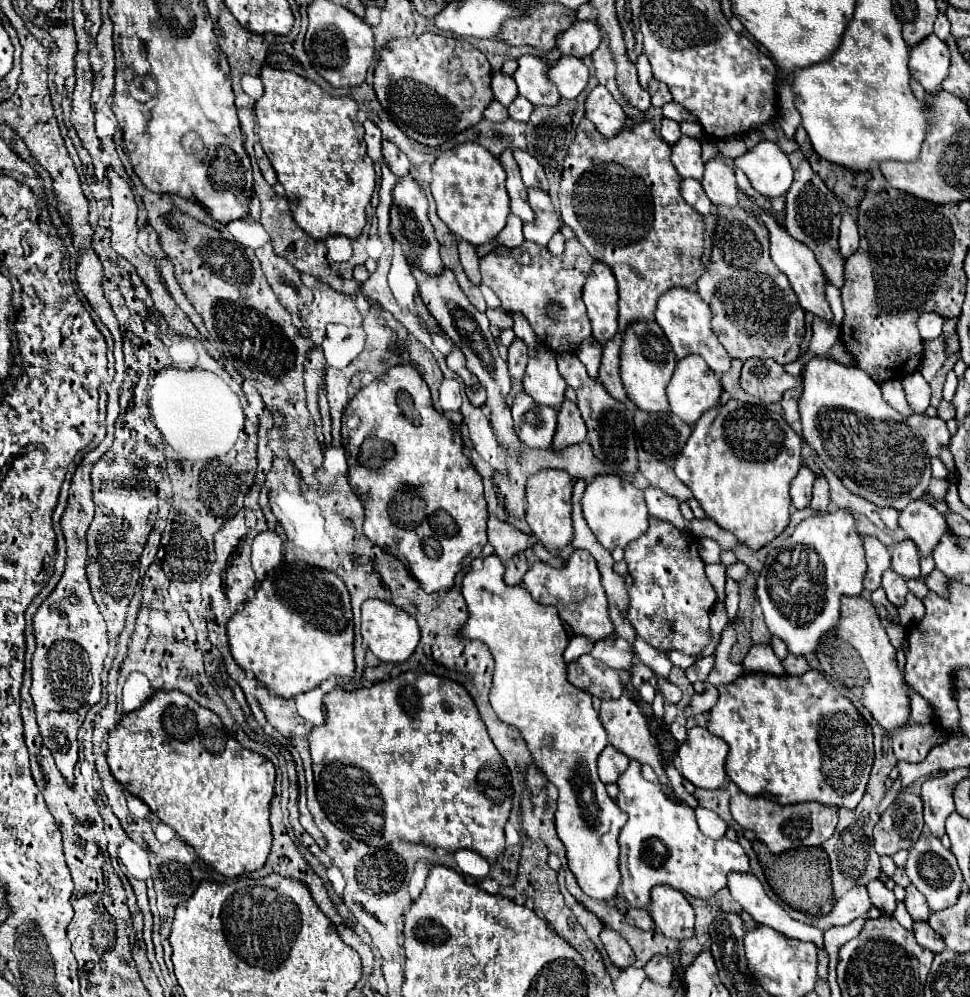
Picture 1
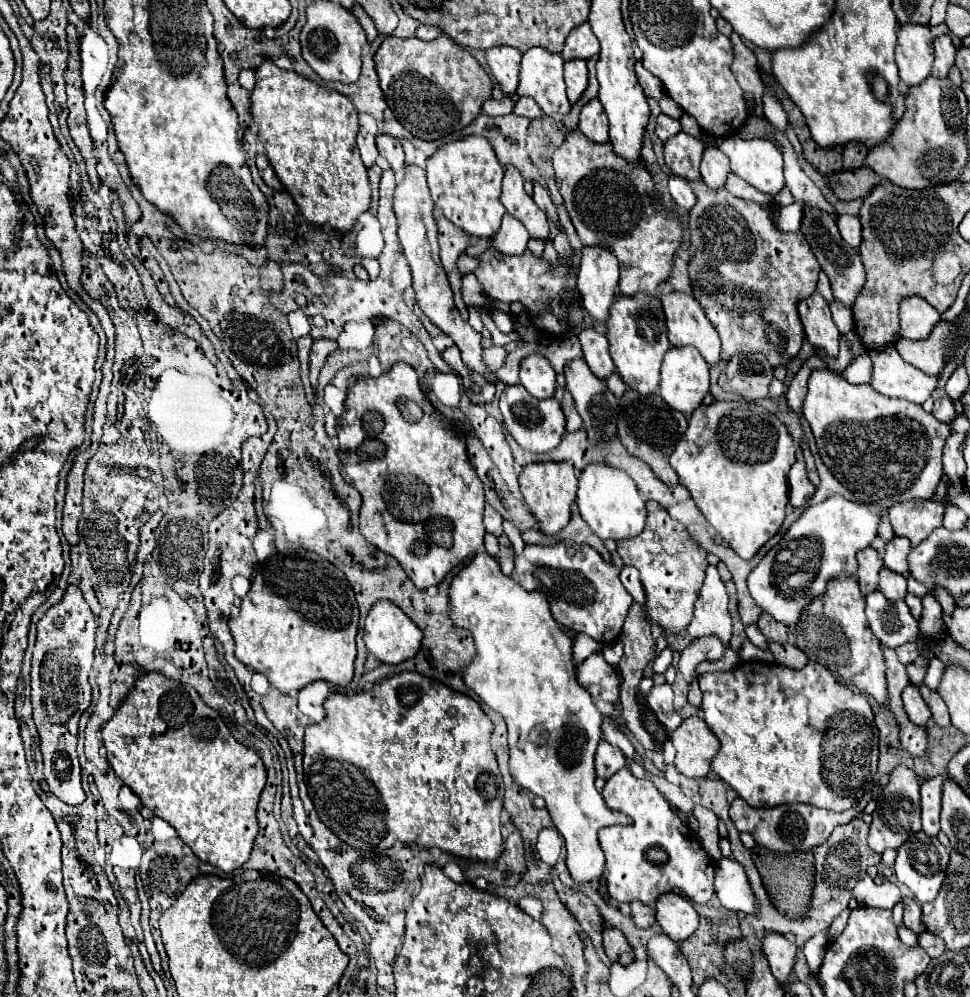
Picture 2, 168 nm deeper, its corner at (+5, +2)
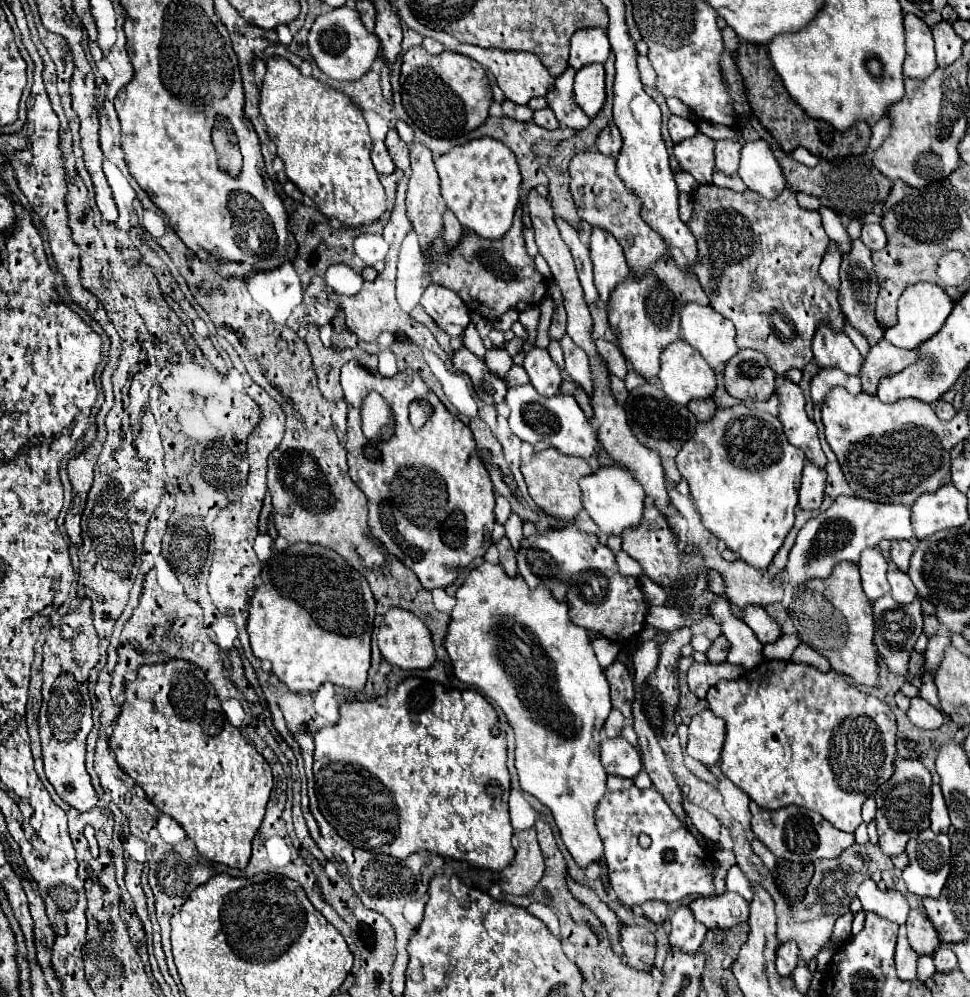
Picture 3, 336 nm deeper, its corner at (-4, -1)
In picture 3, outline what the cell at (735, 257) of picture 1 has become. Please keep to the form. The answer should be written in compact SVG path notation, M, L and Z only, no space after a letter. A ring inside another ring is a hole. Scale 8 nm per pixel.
M699 184L693 192L693 216L689 230L697 240L697 262L691 266L699 278L709 304L735 324L737 348L753 348L765 352L769 366L783 376L791 368L803 370L813 358L811 340L821 320L831 320L835 330L843 328L843 314L837 302L837 290L817 276L821 258L829 246L829 238L821 226L819 212L803 210L793 190L783 190L775 200L767 200L757 192L733 192L715 184Z

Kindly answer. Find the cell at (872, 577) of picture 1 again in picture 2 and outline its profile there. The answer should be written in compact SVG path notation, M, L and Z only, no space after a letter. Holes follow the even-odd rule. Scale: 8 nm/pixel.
M872 547L858 551L856 559L858 559L856 577L858 577L858 583L860 583L860 591L862 591L862 595L868 595L868 593L878 589L878 573L884 567L884 563L880 561L878 553Z

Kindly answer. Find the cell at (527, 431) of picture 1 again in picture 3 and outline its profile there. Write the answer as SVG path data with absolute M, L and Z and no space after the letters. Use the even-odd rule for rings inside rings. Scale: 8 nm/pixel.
M531 384L509 388L505 404L511 408L509 416L509 428L513 434L517 434L521 440L529 442L535 452L543 452L547 448L557 448L561 454L567 456L581 456L589 458L599 450L597 432L591 428L591 422L585 418L583 410L577 406L575 398L571 396L551 396L545 398L535 392Z

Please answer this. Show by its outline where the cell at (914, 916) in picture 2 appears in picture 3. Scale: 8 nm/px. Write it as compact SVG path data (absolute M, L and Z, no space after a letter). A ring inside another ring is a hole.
M919 910L909 912L907 934L909 934L909 942L917 954L933 954L935 948L941 946L931 920L927 920L927 916Z

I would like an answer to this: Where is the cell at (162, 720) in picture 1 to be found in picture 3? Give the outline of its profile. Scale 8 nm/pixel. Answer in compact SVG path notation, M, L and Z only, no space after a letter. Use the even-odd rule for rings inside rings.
M185 660L145 664L137 672L137 680L125 686L125 696L127 702L121 706L121 714L113 726L109 742L121 770L145 790L151 804L183 826L187 836L195 842L199 854L211 862L221 862L231 868L245 868L251 858L251 840L261 826L273 788L273 774L267 760L241 736L241 730L227 720L215 690L203 672ZM177 672L189 672L193 692L185 694L181 684L179 688L173 684Z

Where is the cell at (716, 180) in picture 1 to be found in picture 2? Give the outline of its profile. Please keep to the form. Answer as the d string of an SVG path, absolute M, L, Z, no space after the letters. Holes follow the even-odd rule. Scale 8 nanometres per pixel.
M716 145L706 147L704 157L702 157L702 165L700 165L700 173L702 173L704 183L710 185L710 189L722 189L724 187L726 177L730 173L728 163L730 163L728 157Z

